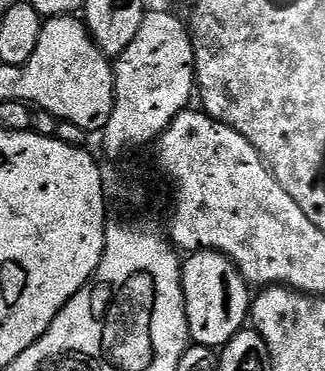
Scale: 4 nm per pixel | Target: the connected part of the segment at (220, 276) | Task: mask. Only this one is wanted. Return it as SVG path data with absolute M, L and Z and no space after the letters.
M211 251L185 256L180 282L184 288L188 336L195 344L223 347L235 333L245 328L250 317L250 287L228 257Z

